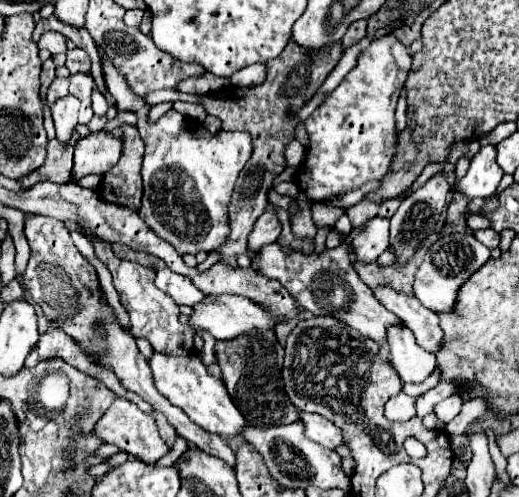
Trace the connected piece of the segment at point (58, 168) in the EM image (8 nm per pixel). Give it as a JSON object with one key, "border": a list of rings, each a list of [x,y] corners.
{"border":[[[58,137],[50,139],[48,143],[48,157],[42,167],[38,167],[30,177],[18,181],[22,187],[32,187],[38,181],[52,181],[52,183],[68,183],[72,169],[72,145],[62,145]]]}

